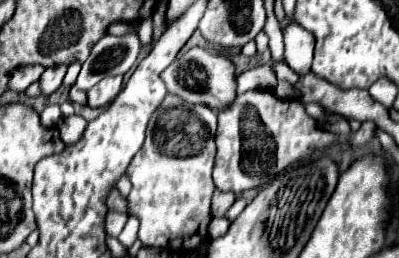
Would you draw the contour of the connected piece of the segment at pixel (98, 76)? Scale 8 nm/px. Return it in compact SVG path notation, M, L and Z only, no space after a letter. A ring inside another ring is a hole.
M133 23L133 31L125 35L105 35L91 49L89 59L83 63L81 73L77 77L77 89L89 91L97 85L105 75L123 75L127 73L141 55L141 41L137 35L139 23Z

